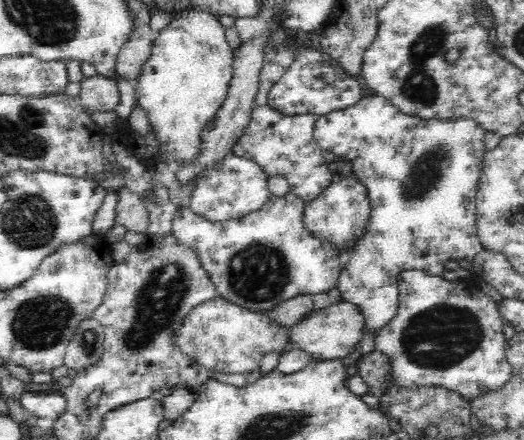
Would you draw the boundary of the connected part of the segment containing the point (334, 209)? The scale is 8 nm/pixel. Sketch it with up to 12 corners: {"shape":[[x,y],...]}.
{"shape":[[337,171],[306,203],[315,236],[345,254],[370,216],[367,186]]}

